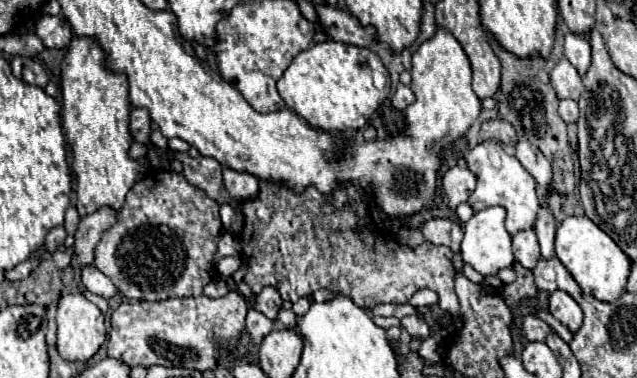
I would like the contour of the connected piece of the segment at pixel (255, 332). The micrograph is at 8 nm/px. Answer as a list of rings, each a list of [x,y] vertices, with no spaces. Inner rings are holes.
[[[249,309],[245,327],[247,327],[247,331],[255,343],[261,343],[261,339],[273,331],[273,323],[263,313],[259,313],[255,309]]]

